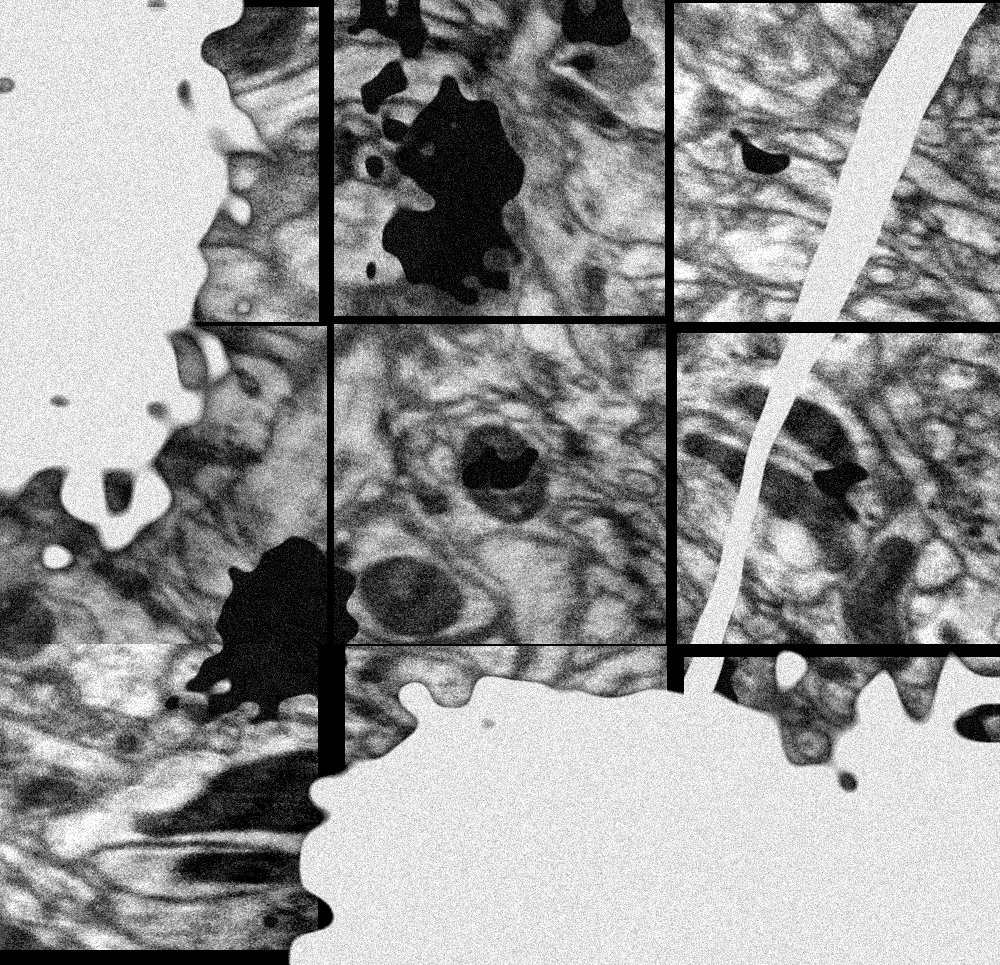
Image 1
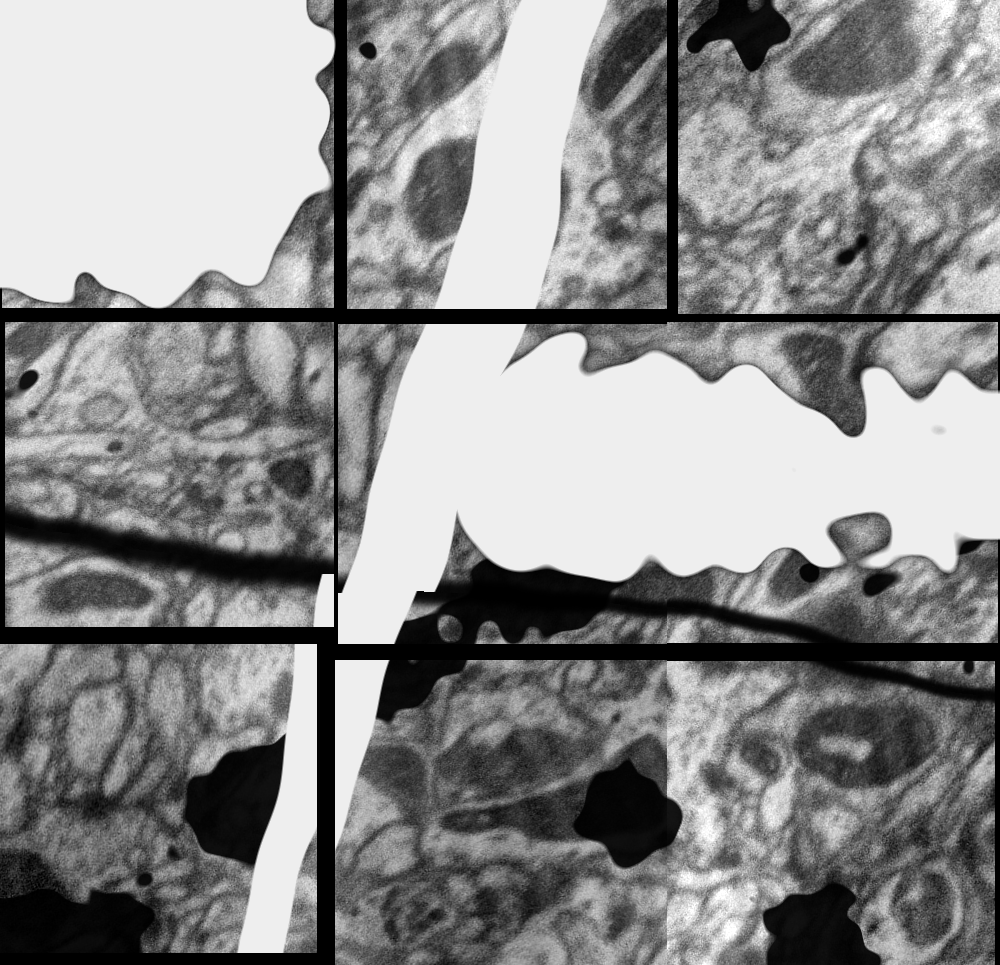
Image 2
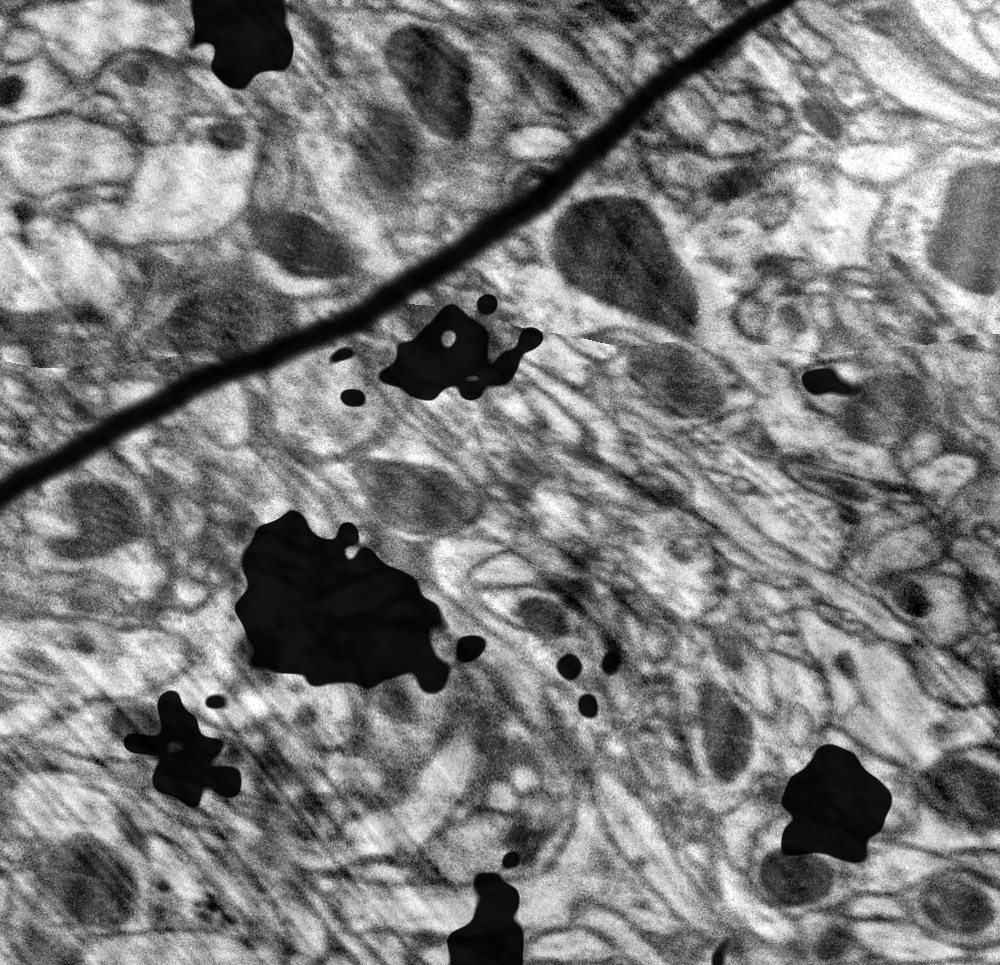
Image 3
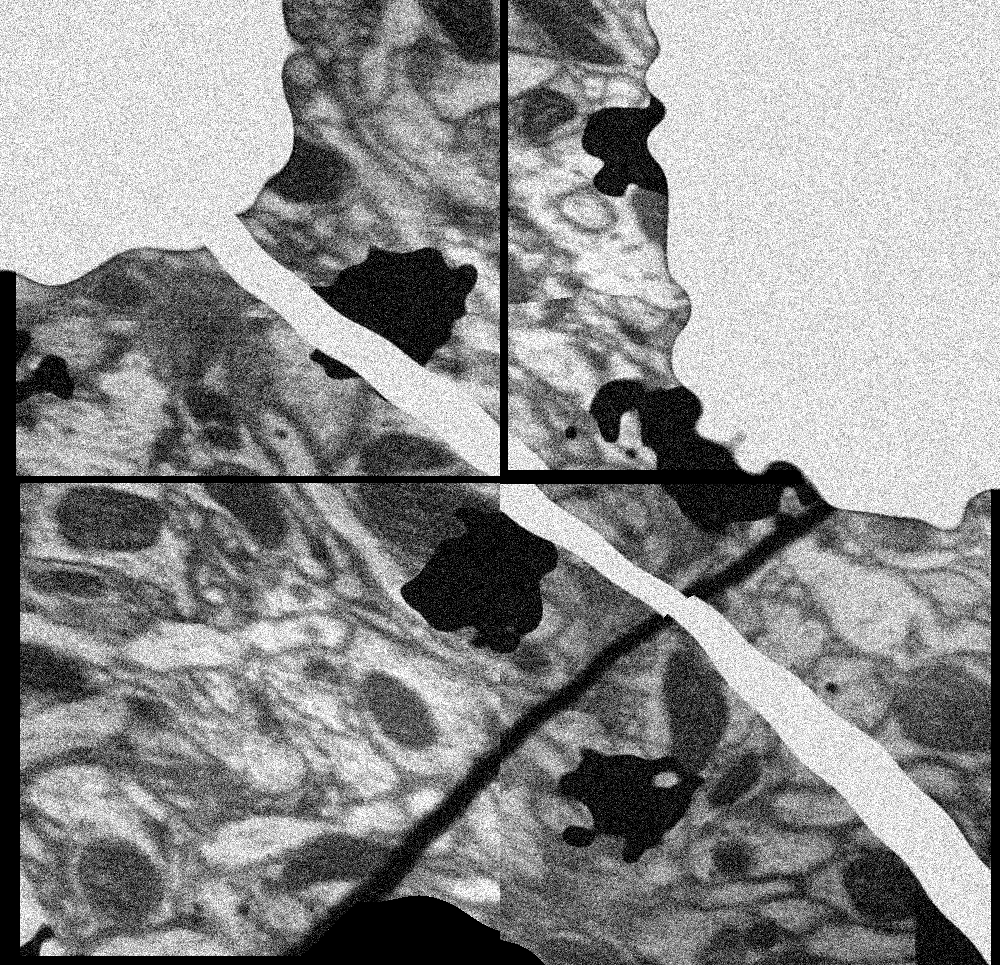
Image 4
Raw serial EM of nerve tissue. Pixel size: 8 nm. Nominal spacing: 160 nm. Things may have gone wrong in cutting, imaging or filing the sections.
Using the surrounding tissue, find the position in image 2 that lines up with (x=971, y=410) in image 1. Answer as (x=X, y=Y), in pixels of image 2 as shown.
(x=510, y=947)

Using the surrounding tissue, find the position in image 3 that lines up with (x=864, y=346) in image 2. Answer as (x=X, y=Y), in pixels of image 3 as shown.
(x=120, y=322)

